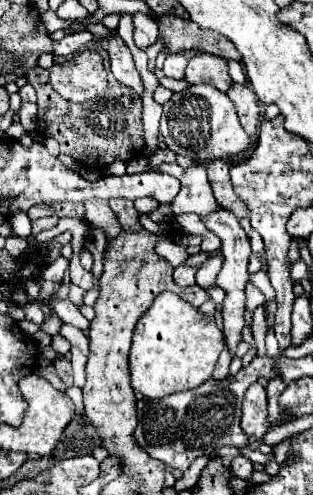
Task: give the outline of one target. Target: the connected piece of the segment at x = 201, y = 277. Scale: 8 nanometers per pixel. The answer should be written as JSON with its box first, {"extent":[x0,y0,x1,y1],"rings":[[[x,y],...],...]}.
{"extent":[196,257,222,289],"rings":[[[210,257],[208,261],[204,261],[204,263],[202,263],[202,267],[198,269],[196,283],[198,283],[200,287],[204,287],[204,289],[214,287],[214,285],[216,285],[216,283],[214,283],[214,279],[216,279],[216,275],[218,275],[220,267],[222,267],[222,257]]]}

